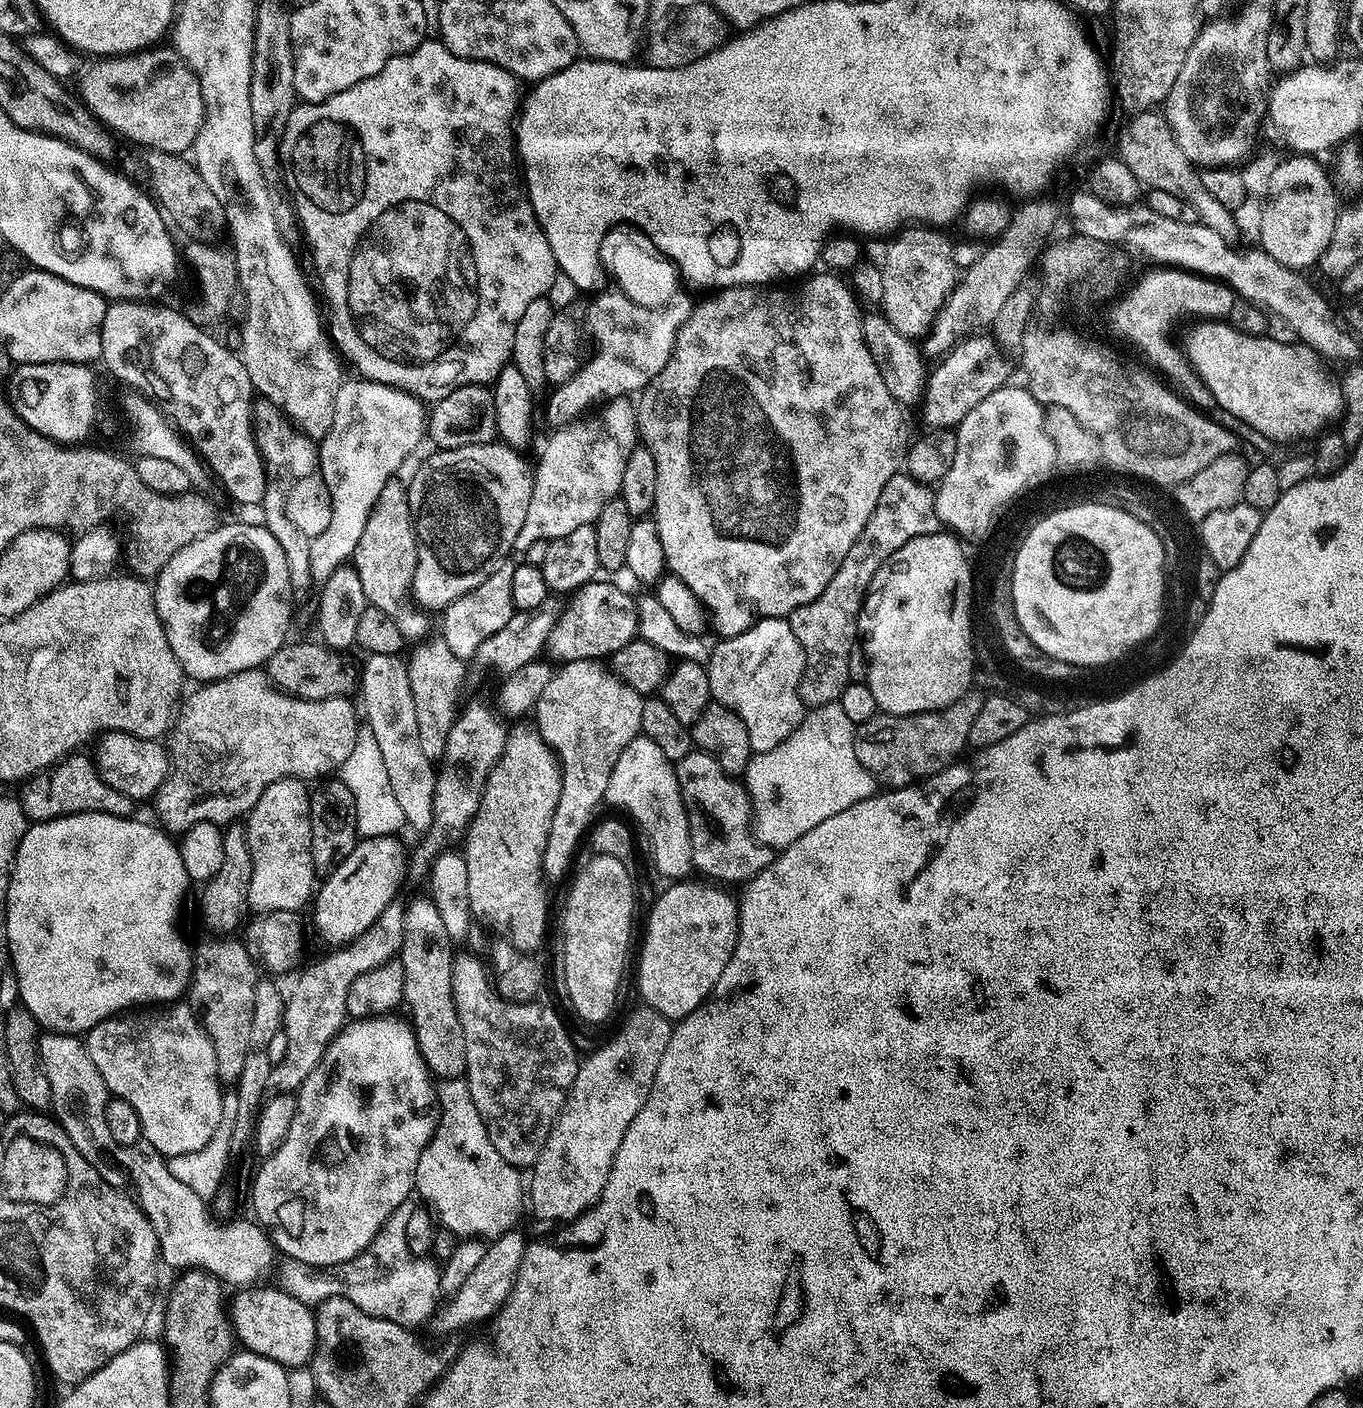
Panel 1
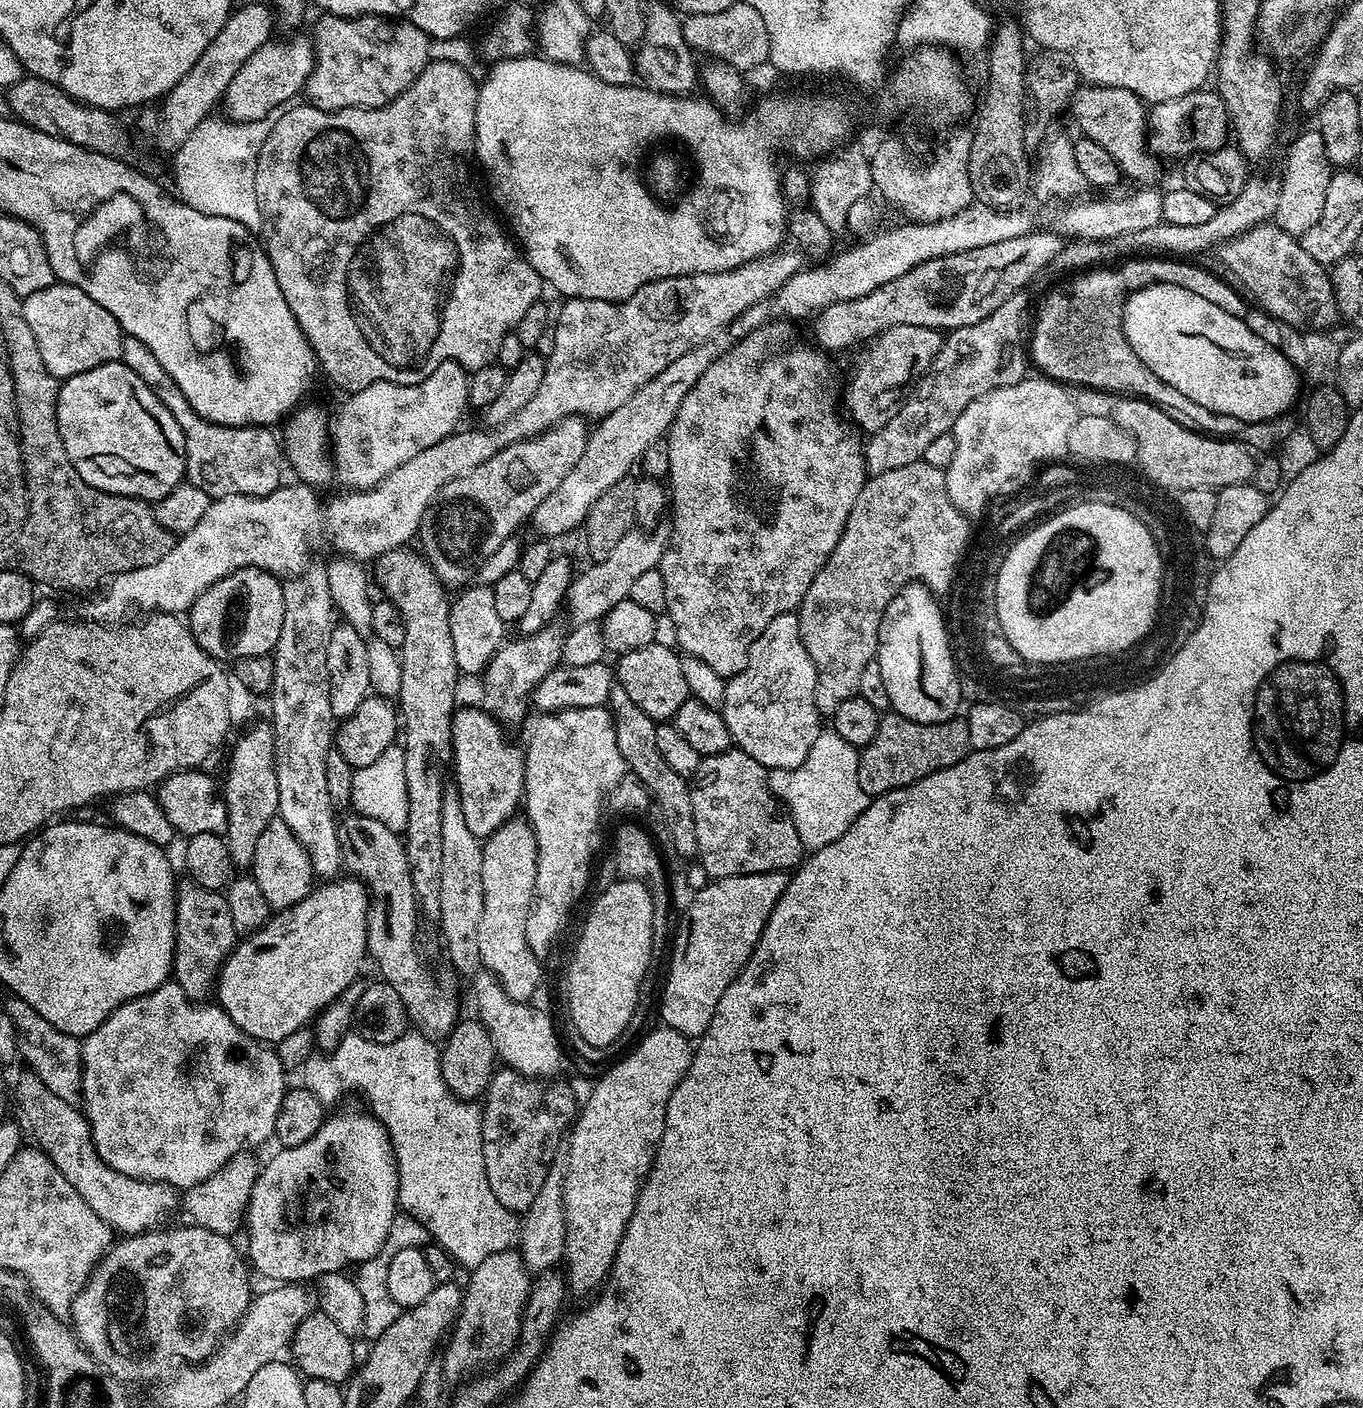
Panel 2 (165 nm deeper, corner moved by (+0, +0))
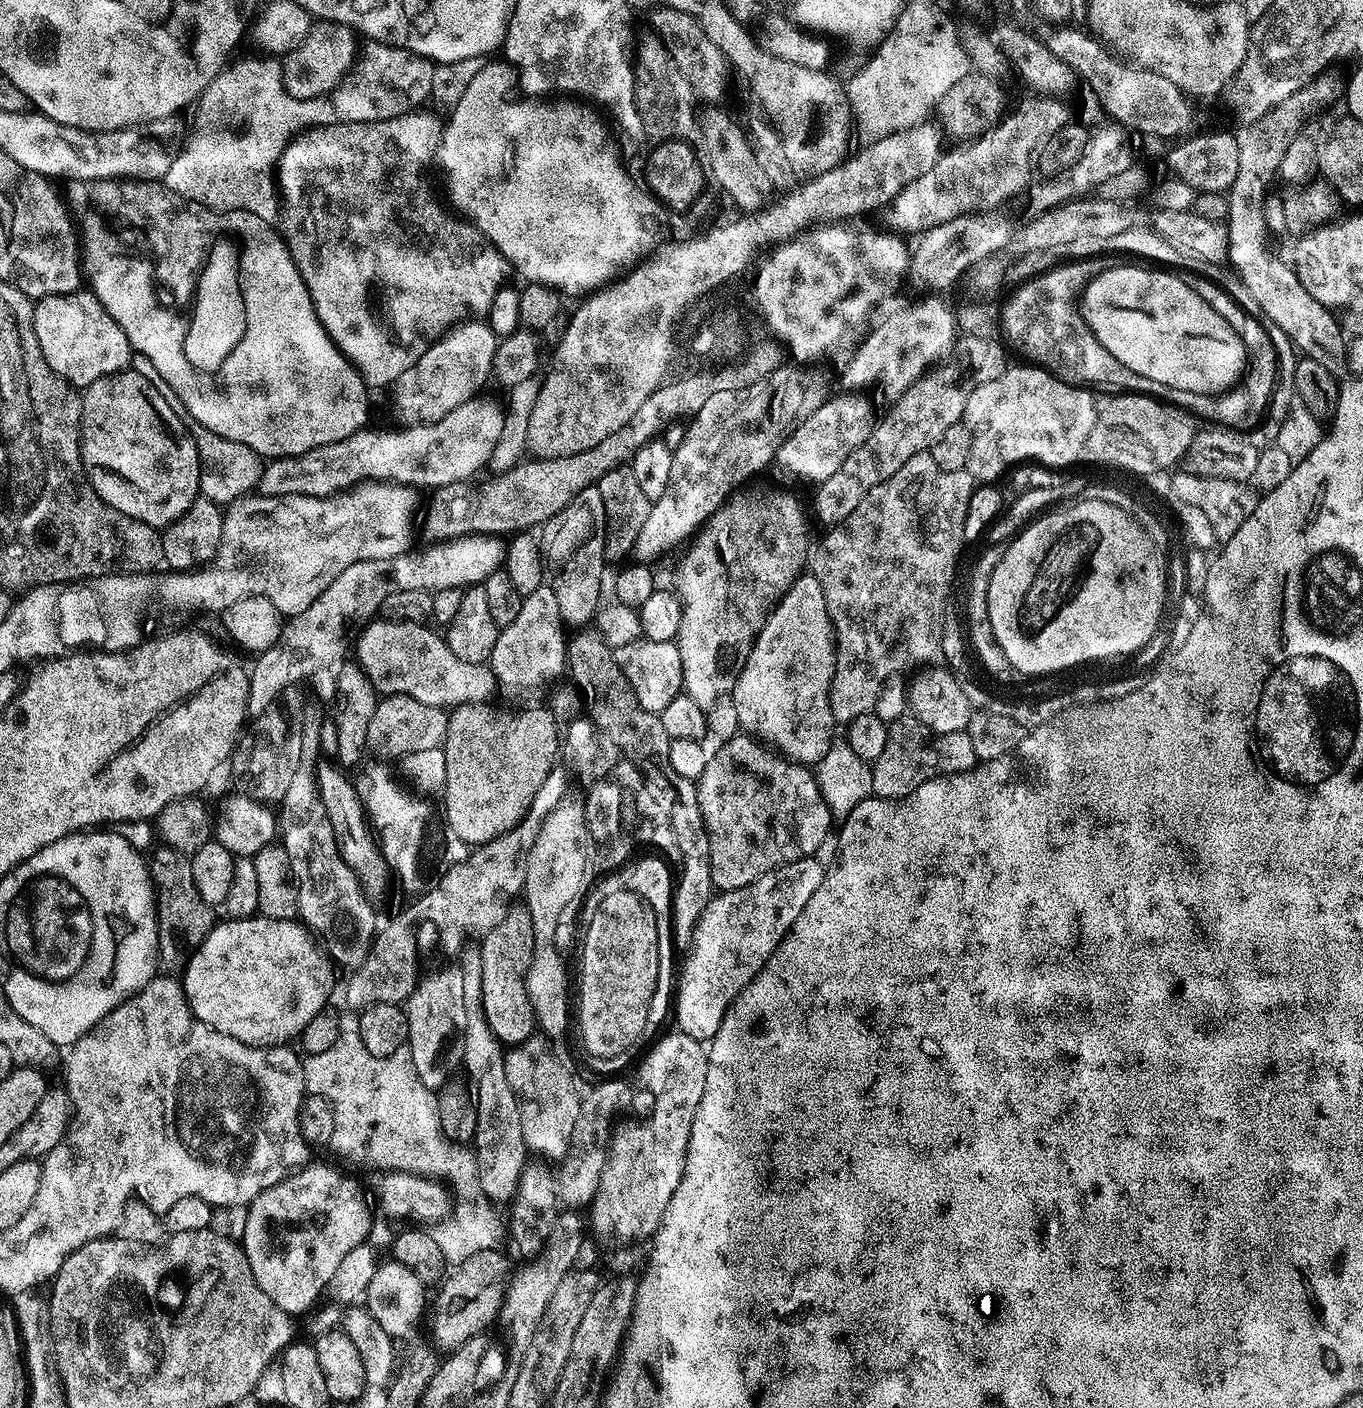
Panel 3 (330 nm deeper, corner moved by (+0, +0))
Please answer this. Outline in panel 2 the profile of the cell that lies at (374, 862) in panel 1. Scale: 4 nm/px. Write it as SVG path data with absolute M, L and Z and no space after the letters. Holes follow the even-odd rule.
M336 878L331 882L321 883L324 885L321 888L320 885L313 887L308 896L302 898L302 902L298 902L289 908L279 909L263 926L256 929L255 932L245 935L232 949L228 957L224 959L224 965L220 967L220 974L217 976L214 985L215 999L220 999L217 1000L219 1008L231 1018L234 1026L238 1026L252 1039L259 1040L268 1046L279 1044L282 1038L286 1038L286 1034L294 1034L294 1030L305 1027L309 1021L319 1016L332 1001L341 999L350 985L357 983L358 977L356 975L360 972L360 963L366 960L368 951L368 889L364 887L361 880L355 878L344 879Z

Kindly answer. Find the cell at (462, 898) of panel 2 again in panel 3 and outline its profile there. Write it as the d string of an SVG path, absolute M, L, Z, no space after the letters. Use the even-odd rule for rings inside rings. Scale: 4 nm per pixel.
M476 946L465 947L458 957L458 967L462 973L462 1002L466 1008L466 1022L462 1029L462 1064L468 1071L467 1083L474 1090L474 1111L476 1129L471 1143L474 1145L476 1161L480 1167L480 1185L485 1196L493 1202L511 1201L520 1181L520 1171L526 1163L526 1147L522 1125L519 1122L518 1102L507 1081L504 1066L505 1049L492 1035L484 1020L482 1000L482 958ZM464 1040L464 1048L463 1048ZM472 1084L473 1086L472 1086Z

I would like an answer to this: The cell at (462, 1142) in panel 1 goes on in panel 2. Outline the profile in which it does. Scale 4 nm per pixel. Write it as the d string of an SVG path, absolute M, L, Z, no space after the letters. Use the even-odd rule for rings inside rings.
M352 1030L342 1038L342 1042L338 1042L338 1046L334 1046L332 1052L314 1054L305 1062L302 1084L325 1106L332 1106L335 1100L342 1099L344 1092L361 1092L364 1095L371 1115L384 1125L388 1141L392 1143L398 1174L396 1203L403 1215L422 1222L429 1237L441 1244L457 1265L464 1267L465 1264L465 1269L471 1270L492 1254L513 1247L518 1236L518 1220L501 1206L498 1198L494 1198L494 1190L490 1190L482 1158L481 1109L475 1103L460 1100L447 1088L440 1069L440 1054L441 1049L433 1041L415 1030L404 1032L402 1038L389 1044L366 1042L366 1038Z

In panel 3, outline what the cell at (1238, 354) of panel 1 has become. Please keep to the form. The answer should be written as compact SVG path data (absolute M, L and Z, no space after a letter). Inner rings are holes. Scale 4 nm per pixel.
M1110 266L1105 272L1098 274L1093 280L1089 280L1085 284L1078 303L1081 312L1084 314L1084 321L1088 323L1088 329L1094 334L1094 338L1098 342L1102 342L1102 346L1106 346L1106 350L1110 354L1114 354L1114 358L1118 358L1118 362L1122 362L1122 366L1126 366L1126 370L1134 370L1134 374L1142 374L1142 378L1154 378L1154 382L1162 382L1162 386L1174 386L1175 390L1190 390L1194 394L1214 395L1225 392L1239 384L1245 369L1249 366L1247 347L1243 344L1239 334L1228 325L1226 318L1222 318L1222 314L1218 310L1214 310L1194 290L1186 286L1186 282L1179 275L1177 277L1171 276L1173 274L1171 271L1157 270L1152 266L1144 267L1148 268L1116 268L1116 266Z

